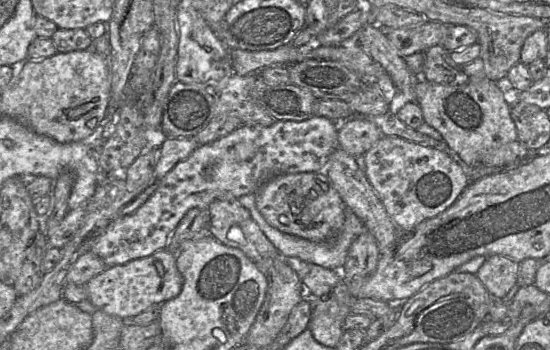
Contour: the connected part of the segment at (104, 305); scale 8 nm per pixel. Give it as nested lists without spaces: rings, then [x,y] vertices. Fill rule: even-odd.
[[[164,248],[125,264],[107,267],[87,283],[87,300],[98,310],[129,322],[153,305],[163,304],[178,296],[182,284],[183,278],[176,266],[176,254]]]

